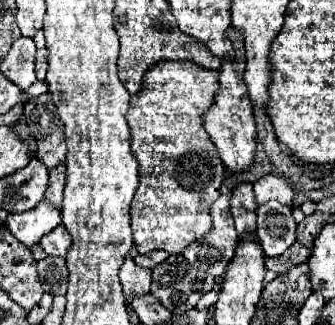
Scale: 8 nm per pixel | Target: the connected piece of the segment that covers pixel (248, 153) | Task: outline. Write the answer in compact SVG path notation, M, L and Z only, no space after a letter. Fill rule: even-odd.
M233 26L229 28L229 40L233 44L233 58L225 58L219 68L219 90L215 94L215 100L205 112L203 126L207 134L211 136L213 144L217 146L217 152L221 154L221 160L225 168L233 172L241 172L253 164L255 146L257 146L257 132L255 132L255 118L253 118L253 104L249 100L245 82L243 82L243 68L245 68L245 48L243 48L243 36Z

